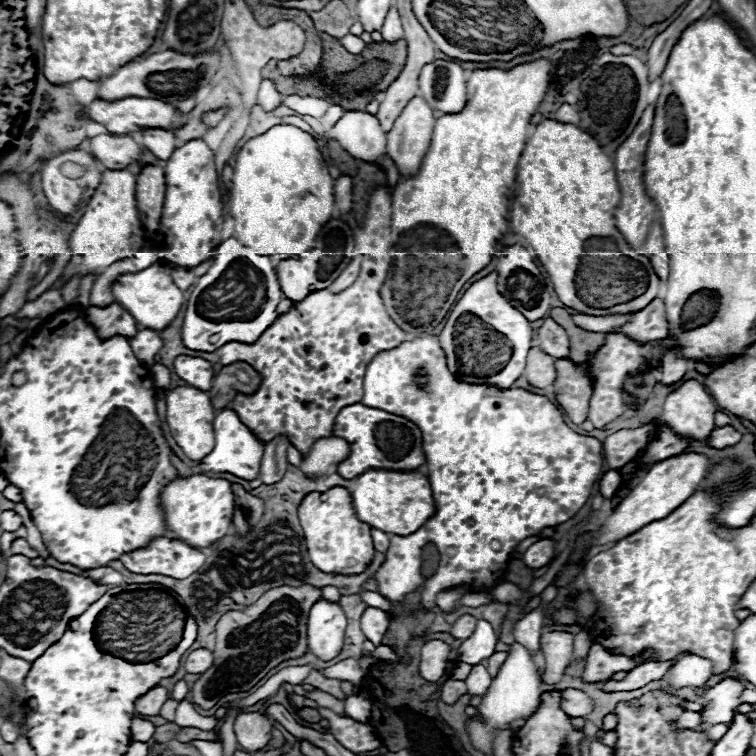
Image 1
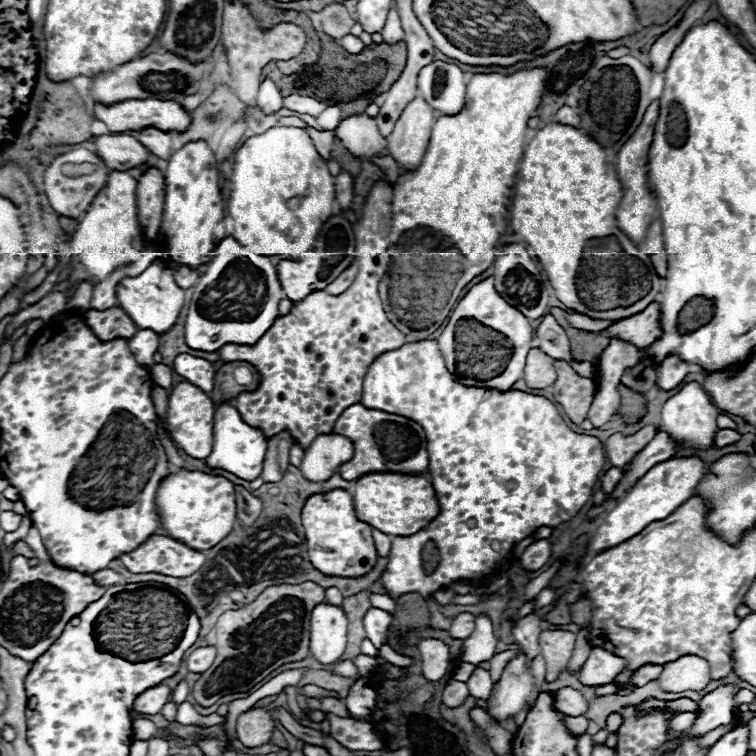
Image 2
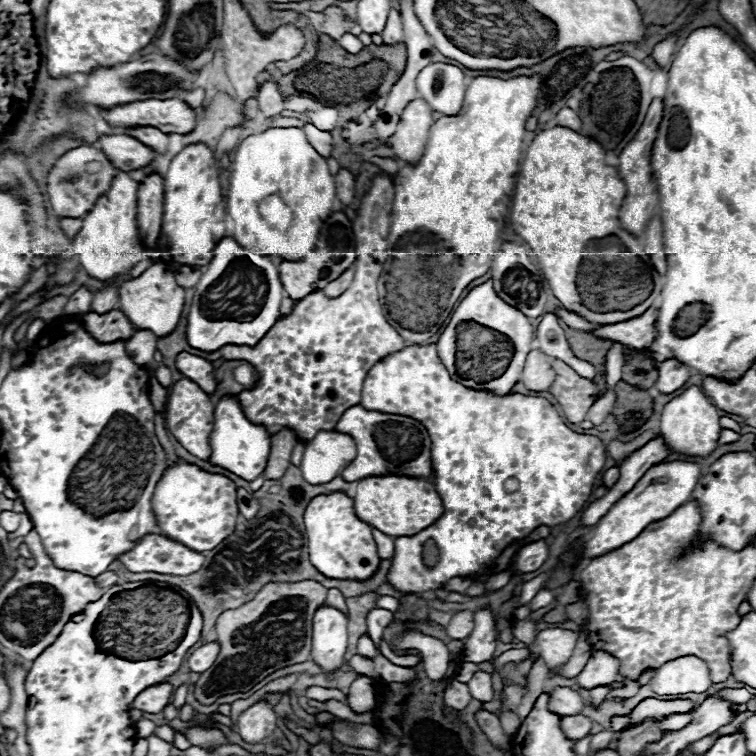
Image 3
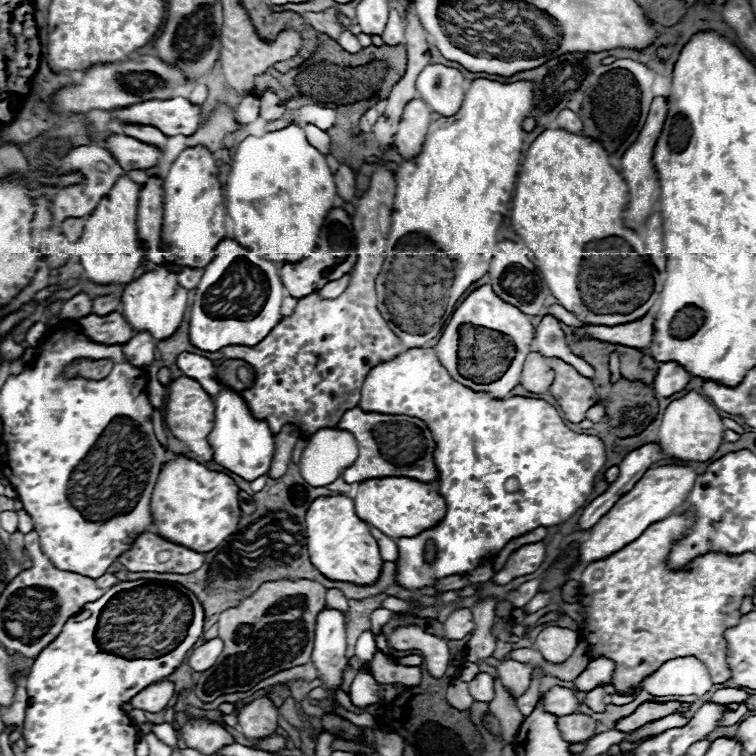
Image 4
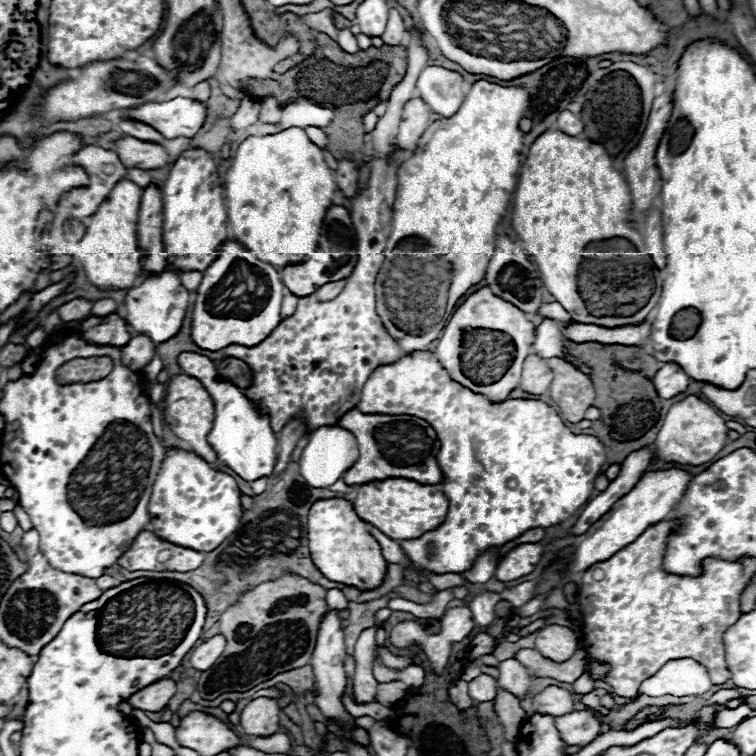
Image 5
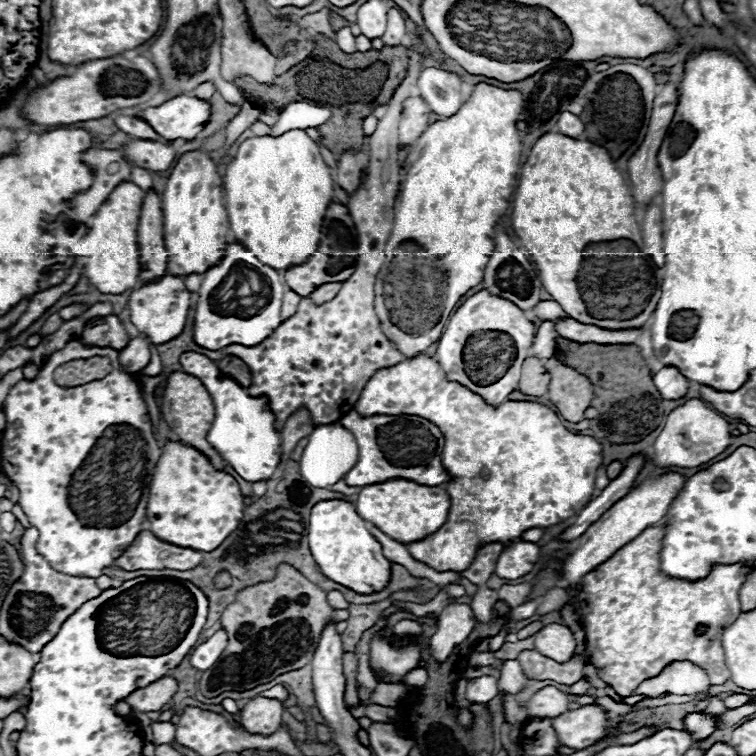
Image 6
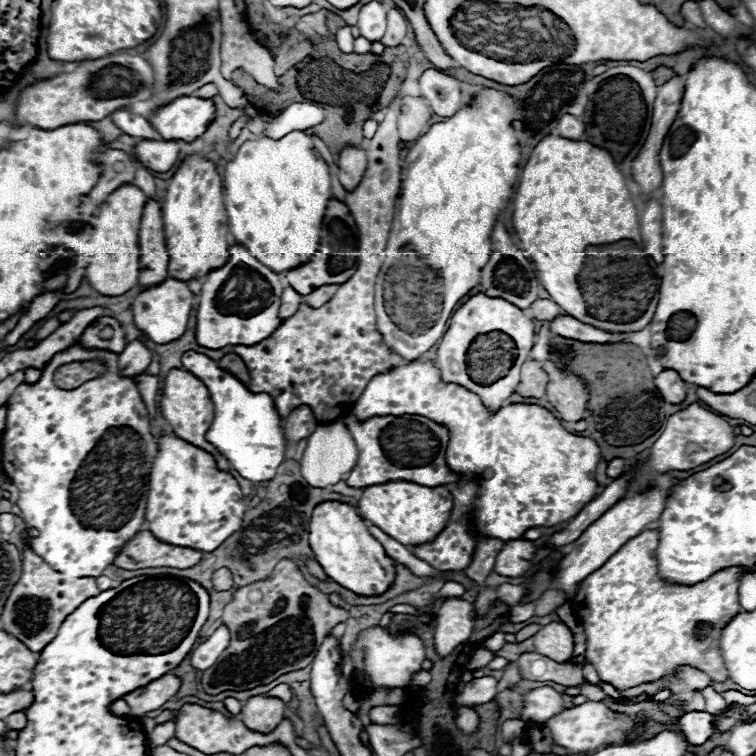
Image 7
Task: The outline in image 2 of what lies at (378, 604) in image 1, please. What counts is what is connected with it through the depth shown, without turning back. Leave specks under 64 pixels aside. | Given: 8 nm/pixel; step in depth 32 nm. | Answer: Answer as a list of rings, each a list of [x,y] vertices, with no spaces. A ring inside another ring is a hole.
[[[372,594],[370,602],[372,602],[374,608],[386,610],[386,612],[394,612],[396,610],[396,602],[390,596],[386,596],[386,594]]]

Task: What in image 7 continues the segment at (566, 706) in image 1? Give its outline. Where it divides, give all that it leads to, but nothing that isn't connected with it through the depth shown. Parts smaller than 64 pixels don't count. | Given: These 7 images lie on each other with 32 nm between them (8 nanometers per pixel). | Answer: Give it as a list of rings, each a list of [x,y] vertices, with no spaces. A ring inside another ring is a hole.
[[[534,688],[524,694],[522,700],[522,720],[526,724],[530,722],[546,722],[548,718],[556,716],[560,710],[564,710],[564,696],[558,694],[554,688]]]

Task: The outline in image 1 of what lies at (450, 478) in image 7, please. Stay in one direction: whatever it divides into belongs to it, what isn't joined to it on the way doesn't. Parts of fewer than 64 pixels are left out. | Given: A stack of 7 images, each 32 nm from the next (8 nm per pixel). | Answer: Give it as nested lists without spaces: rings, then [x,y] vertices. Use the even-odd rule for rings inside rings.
[[[360,402],[340,410],[340,414],[334,420],[332,434],[348,440],[352,450],[350,456],[338,464],[338,474],[346,480],[364,474],[366,470],[408,472],[408,470],[418,470],[426,464],[426,454],[422,450],[422,432],[414,422],[384,410],[366,408]]]

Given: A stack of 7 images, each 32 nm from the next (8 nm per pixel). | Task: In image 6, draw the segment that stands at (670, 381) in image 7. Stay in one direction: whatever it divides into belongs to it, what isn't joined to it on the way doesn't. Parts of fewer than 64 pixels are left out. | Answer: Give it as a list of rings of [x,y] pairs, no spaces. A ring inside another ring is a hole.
[[[662,368],[654,376],[654,384],[664,400],[678,400],[688,390],[688,380],[676,368]]]

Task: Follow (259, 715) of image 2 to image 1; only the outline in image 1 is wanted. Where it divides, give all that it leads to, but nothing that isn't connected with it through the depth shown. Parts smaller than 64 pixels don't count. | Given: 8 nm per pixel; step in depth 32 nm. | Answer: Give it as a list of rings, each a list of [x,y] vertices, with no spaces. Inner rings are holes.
[[[262,710],[244,712],[244,714],[238,714],[234,722],[234,732],[236,732],[236,740],[240,742],[240,746],[248,752],[254,752],[254,750],[264,748],[270,742],[272,720]]]

